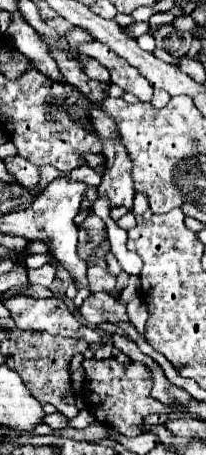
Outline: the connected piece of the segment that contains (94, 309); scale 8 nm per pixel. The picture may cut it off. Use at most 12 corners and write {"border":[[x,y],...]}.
{"border":[[90,294],[80,314],[90,324],[130,322],[110,294]]}

